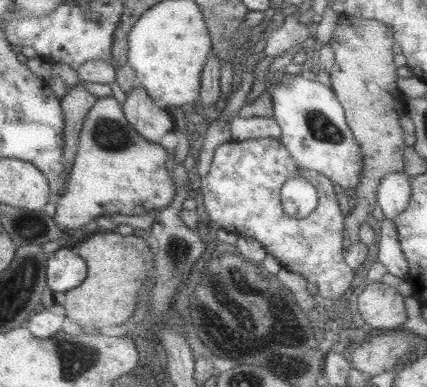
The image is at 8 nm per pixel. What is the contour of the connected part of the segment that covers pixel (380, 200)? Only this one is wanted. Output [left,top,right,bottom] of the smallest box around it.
[377,172,411,220]

